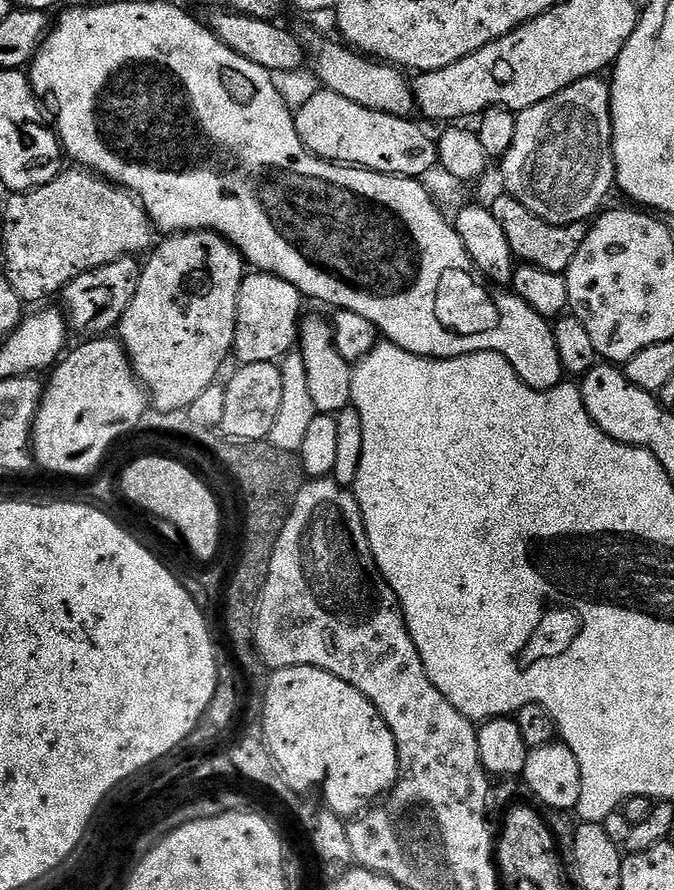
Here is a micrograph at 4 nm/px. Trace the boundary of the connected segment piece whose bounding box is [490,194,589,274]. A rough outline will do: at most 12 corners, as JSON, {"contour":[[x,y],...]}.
{"contour":[[513,196],[490,201],[513,257],[567,273],[589,225],[554,226]]}

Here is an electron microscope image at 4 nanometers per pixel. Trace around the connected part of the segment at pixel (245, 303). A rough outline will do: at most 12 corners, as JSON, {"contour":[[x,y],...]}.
{"contour":[[269,272],[238,290],[232,356],[270,364],[298,344],[301,294]]}

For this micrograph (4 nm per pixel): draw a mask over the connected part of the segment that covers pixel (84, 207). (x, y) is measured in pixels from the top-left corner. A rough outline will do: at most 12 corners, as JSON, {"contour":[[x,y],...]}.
{"contour":[[79,166],[4,204],[29,305],[153,247],[132,193]]}

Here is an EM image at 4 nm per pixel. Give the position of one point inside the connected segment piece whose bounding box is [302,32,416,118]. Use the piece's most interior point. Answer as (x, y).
(377, 86)

